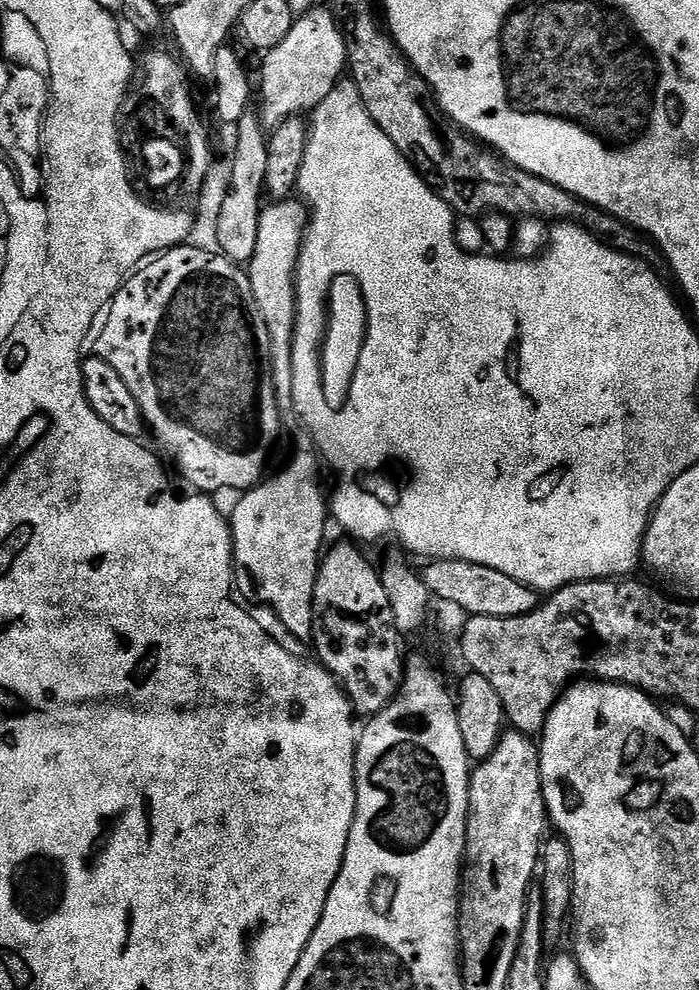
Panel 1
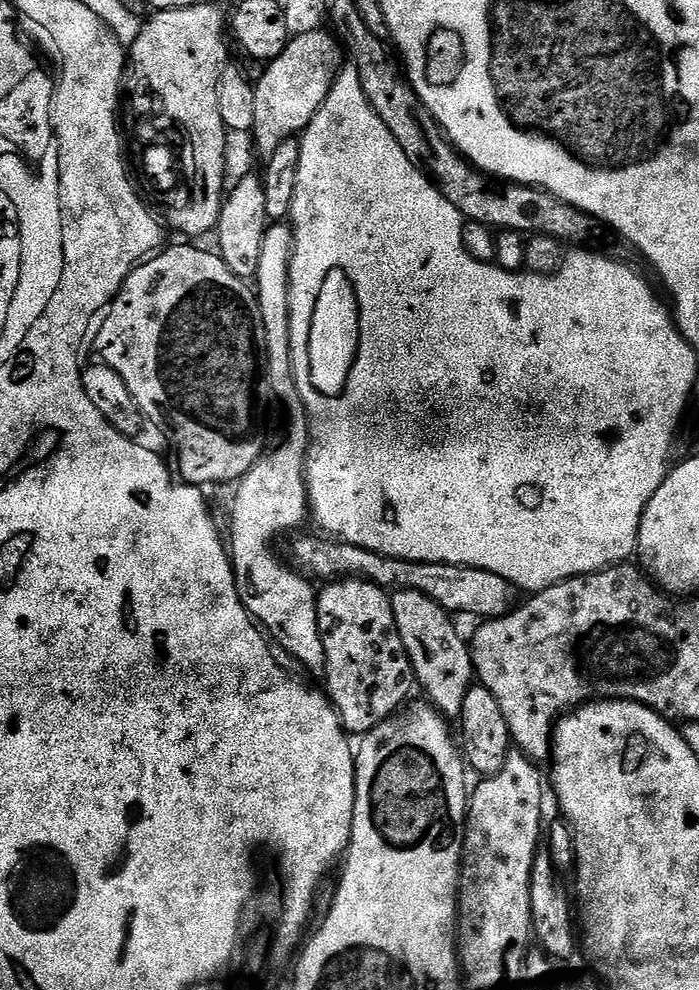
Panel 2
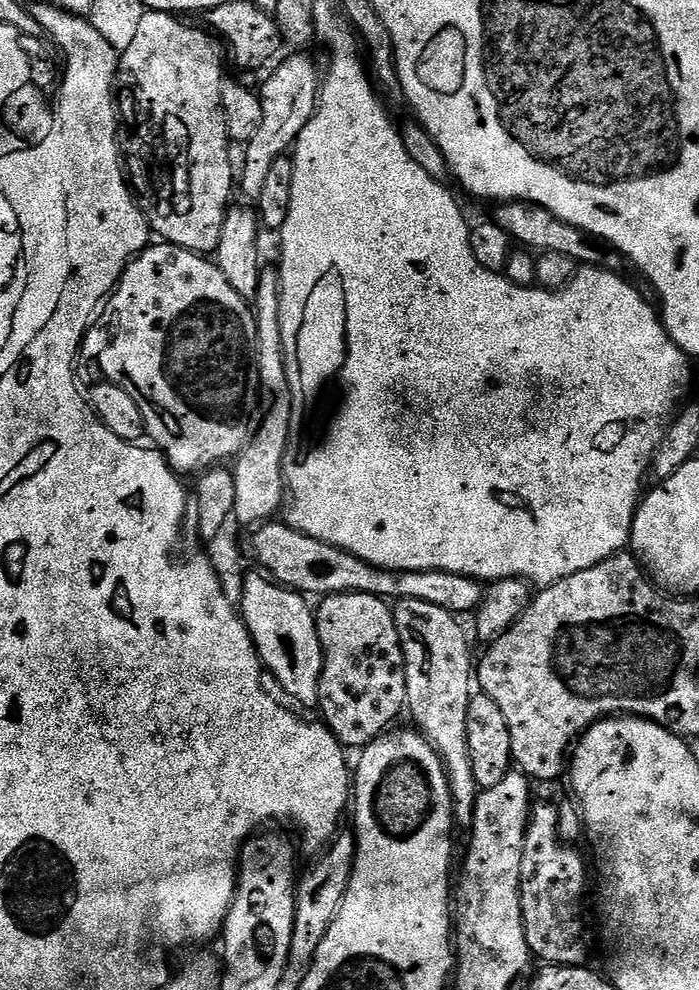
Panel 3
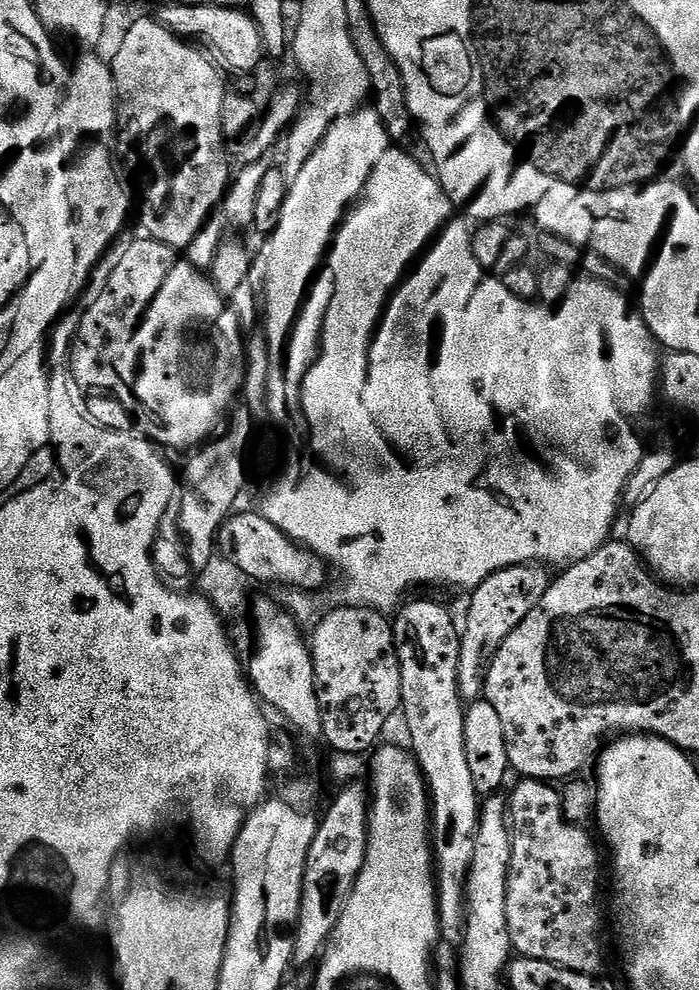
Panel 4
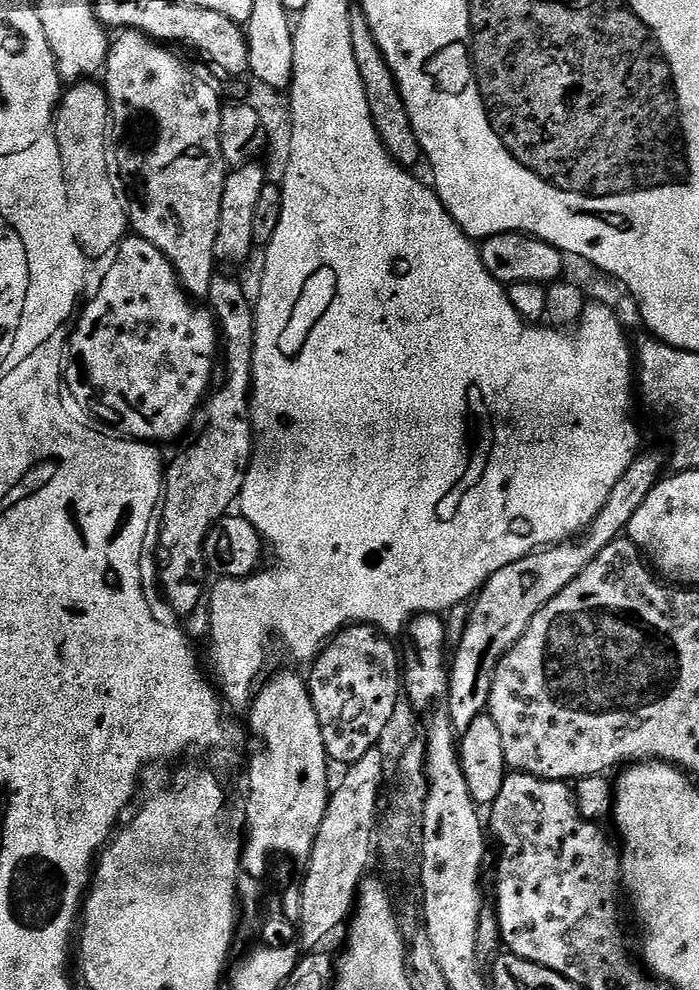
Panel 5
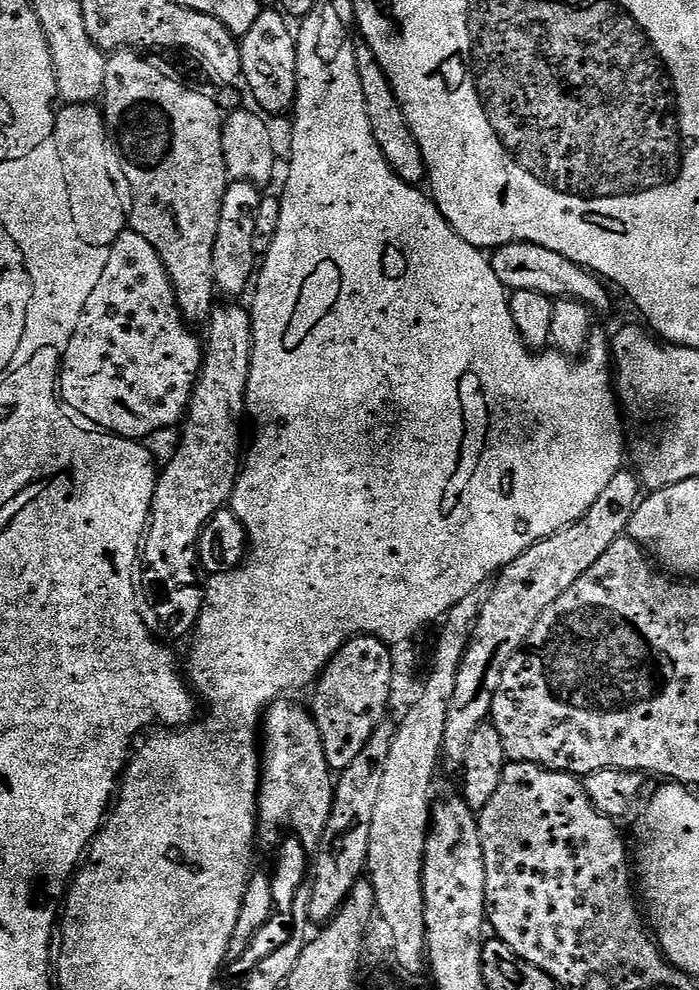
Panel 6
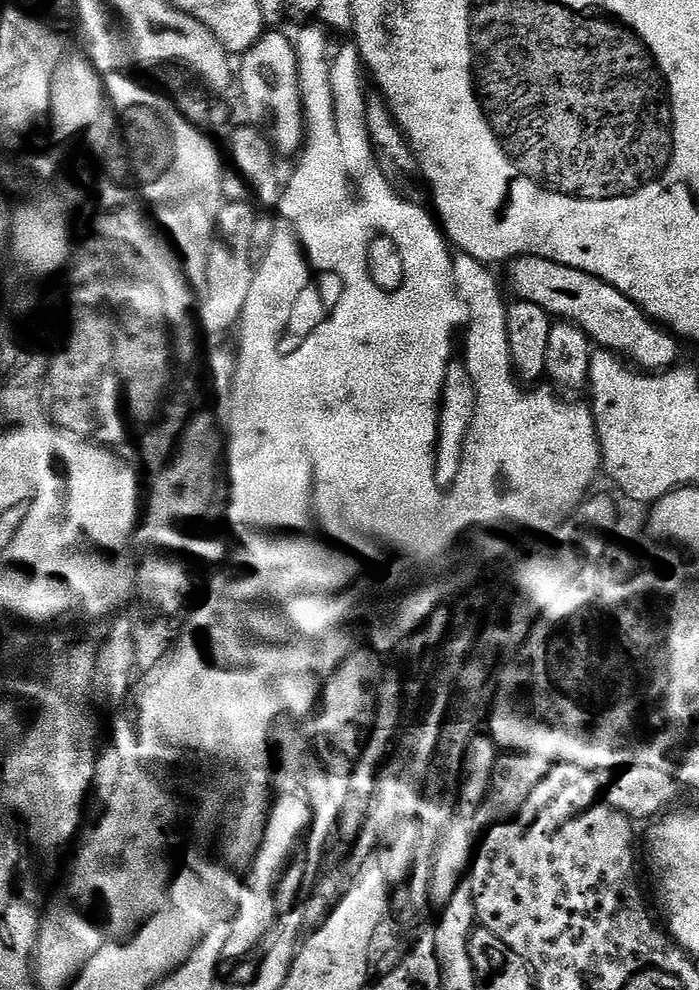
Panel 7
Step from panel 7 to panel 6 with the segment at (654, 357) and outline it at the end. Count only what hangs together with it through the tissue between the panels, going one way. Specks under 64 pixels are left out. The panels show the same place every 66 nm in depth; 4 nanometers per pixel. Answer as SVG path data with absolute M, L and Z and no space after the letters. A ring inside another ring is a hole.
M516 240L512 244L503 244L501 248L495 249L490 259L498 282L502 282L505 289L512 292L538 290L538 294L546 294L553 298L581 300L593 309L604 308L608 304L608 292L603 288L605 285L593 273L546 246Z

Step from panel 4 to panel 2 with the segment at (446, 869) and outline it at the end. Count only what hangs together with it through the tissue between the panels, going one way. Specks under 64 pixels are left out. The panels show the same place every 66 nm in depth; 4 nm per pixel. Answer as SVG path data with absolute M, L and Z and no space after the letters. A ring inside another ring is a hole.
M405 588L393 591L391 598L394 622L412 663L415 683L424 687L427 703L441 716L459 717L462 702L466 702L466 694L474 687L469 641L460 637L459 630L452 625L453 617L426 594Z

